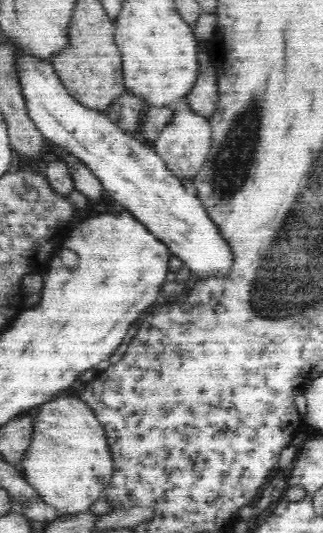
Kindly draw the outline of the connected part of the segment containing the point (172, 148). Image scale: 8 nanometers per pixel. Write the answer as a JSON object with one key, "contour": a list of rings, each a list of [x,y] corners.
{"contour":[[[184,102],[174,106],[173,119],[153,143],[154,150],[178,178],[194,178],[207,161],[211,145],[211,124],[207,117],[195,113]]]}

